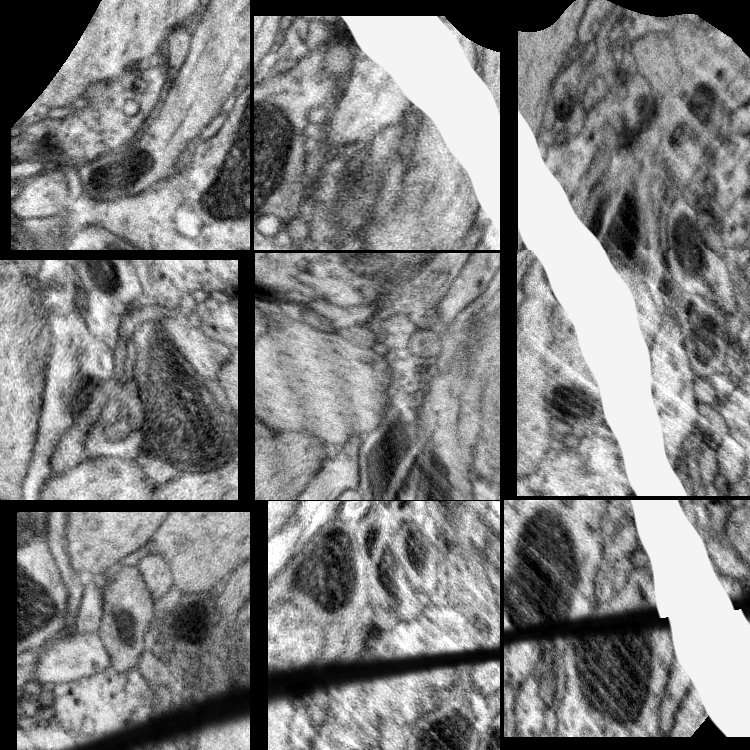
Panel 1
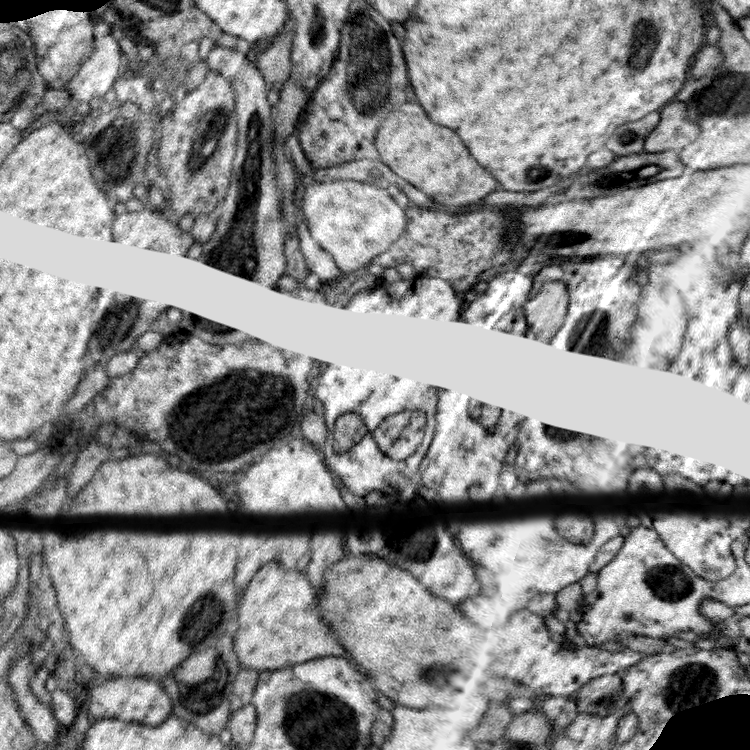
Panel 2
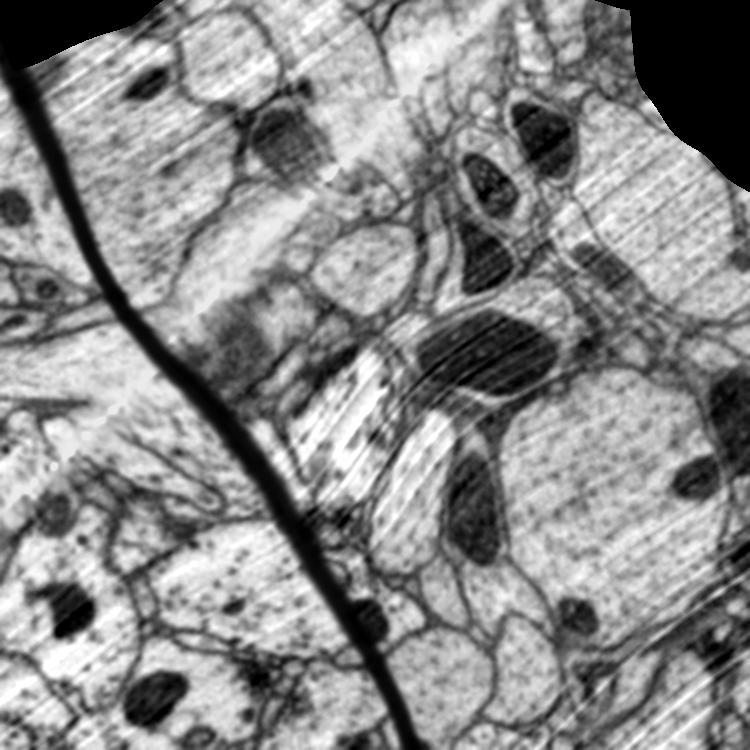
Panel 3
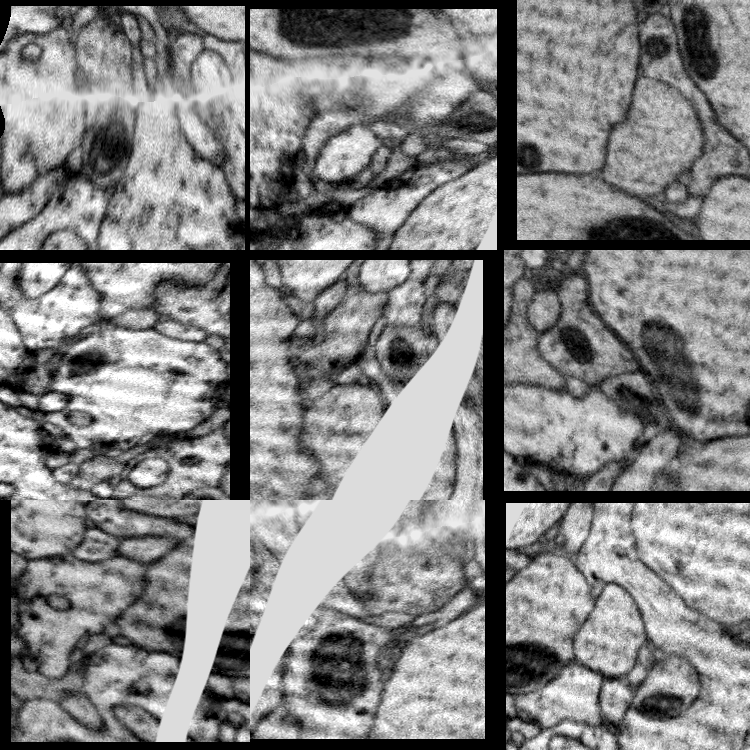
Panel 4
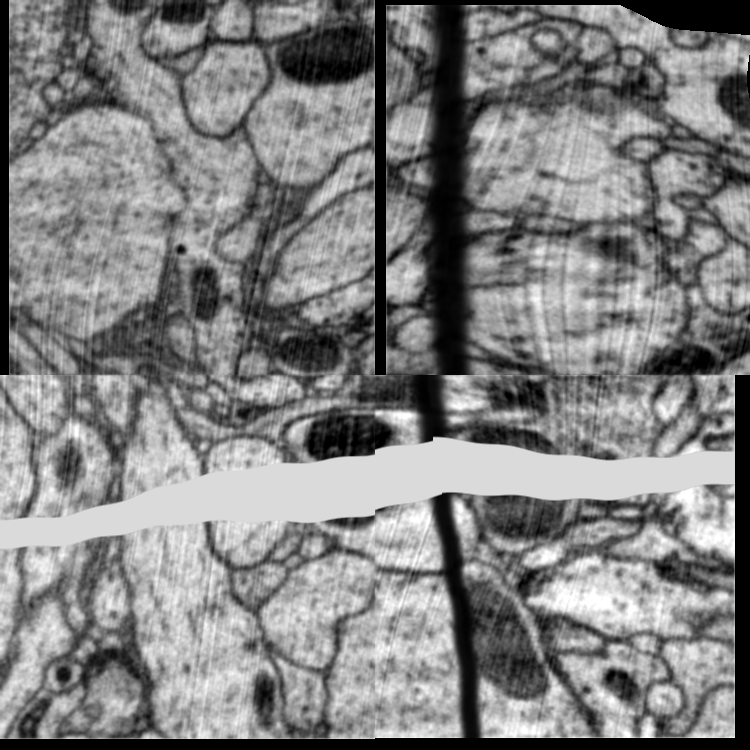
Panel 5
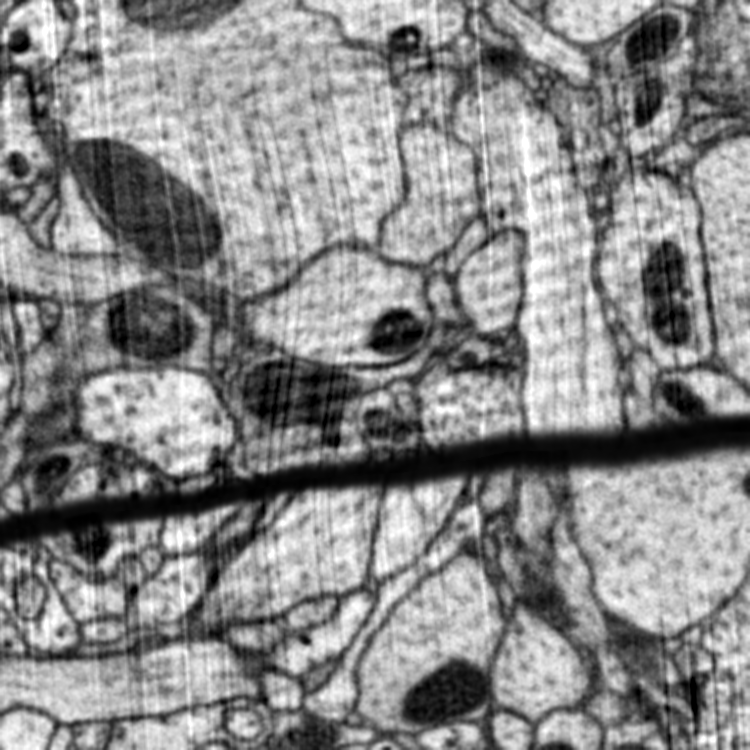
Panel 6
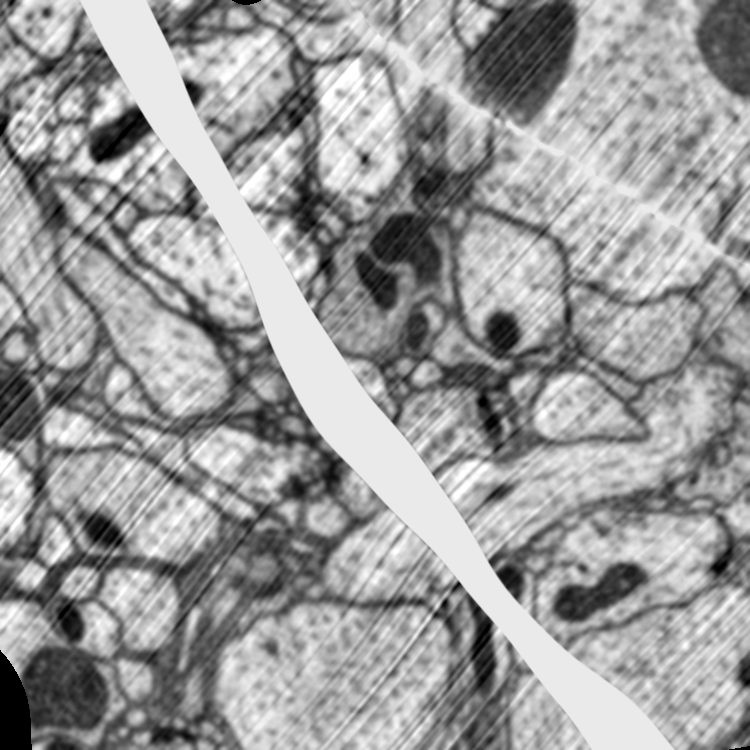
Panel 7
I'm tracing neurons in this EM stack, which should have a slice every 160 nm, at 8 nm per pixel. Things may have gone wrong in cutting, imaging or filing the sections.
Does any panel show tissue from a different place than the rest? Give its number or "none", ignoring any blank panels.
1

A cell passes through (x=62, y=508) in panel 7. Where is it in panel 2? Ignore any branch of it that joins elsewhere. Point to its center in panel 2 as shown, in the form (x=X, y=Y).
(x=411, y=647)

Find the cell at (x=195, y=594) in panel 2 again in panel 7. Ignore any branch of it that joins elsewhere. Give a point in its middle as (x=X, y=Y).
(x=344, y=697)

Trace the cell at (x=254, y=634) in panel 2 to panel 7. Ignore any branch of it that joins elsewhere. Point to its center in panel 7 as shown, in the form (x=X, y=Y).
(x=145, y=602)

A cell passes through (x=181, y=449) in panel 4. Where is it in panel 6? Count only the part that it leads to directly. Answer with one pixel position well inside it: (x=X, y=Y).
(x=165, y=742)

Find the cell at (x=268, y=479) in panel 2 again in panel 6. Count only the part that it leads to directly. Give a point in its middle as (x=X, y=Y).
(x=326, y=538)

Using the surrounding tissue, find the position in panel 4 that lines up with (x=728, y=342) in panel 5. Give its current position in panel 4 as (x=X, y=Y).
(x=65, y=193)

